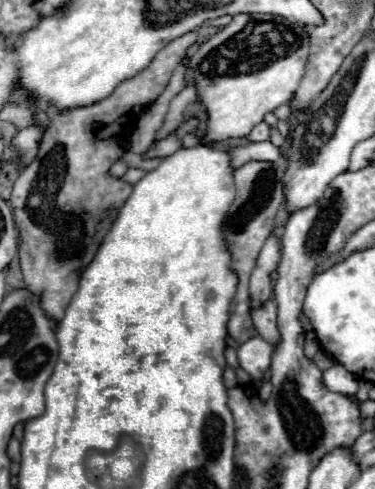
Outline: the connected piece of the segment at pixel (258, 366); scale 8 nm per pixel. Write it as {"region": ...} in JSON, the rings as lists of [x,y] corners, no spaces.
{"region":[[[255,336],[239,346],[237,356],[239,356],[241,368],[251,378],[263,378],[271,366],[273,346],[269,342],[265,342],[261,336]]]}

